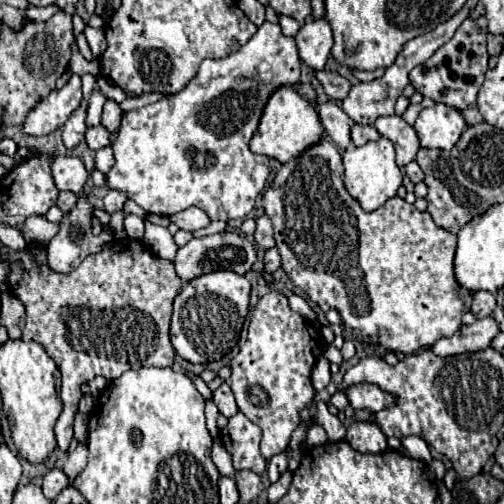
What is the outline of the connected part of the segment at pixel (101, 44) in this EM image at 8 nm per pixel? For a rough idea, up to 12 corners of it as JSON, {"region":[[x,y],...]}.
{"region":[[85,28],[95,56],[107,48],[103,28]]}

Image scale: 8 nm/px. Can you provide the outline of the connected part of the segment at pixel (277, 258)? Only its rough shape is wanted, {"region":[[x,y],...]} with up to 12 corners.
{"region":[[277,248],[265,252],[265,270],[281,268],[281,254]]}

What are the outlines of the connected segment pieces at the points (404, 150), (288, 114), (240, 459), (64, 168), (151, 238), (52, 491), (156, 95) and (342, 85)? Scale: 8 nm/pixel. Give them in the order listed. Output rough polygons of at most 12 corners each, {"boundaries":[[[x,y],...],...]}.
{"boundaries":[[[381,116],[375,128],[395,144],[399,168],[415,160],[415,128],[401,116]],[[293,88],[267,102],[249,148],[285,164],[319,144],[317,110]],[[243,412],[229,418],[221,442],[237,470],[263,474],[261,428]],[[55,156],[51,176],[59,192],[79,194],[87,182],[75,156]],[[145,221],[143,244],[173,261],[178,247],[167,228]],[[53,468],[43,478],[45,498],[55,500],[67,488],[69,476]],[[150,92],[119,104],[123,112],[143,108],[165,95]],[[311,72],[325,94],[343,100],[351,88],[349,80],[335,72]]]}

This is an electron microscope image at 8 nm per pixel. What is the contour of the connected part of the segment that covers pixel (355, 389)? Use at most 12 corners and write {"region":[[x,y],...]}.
{"region":[[353,384],[345,396],[355,410],[379,412],[393,398],[375,384]]}

